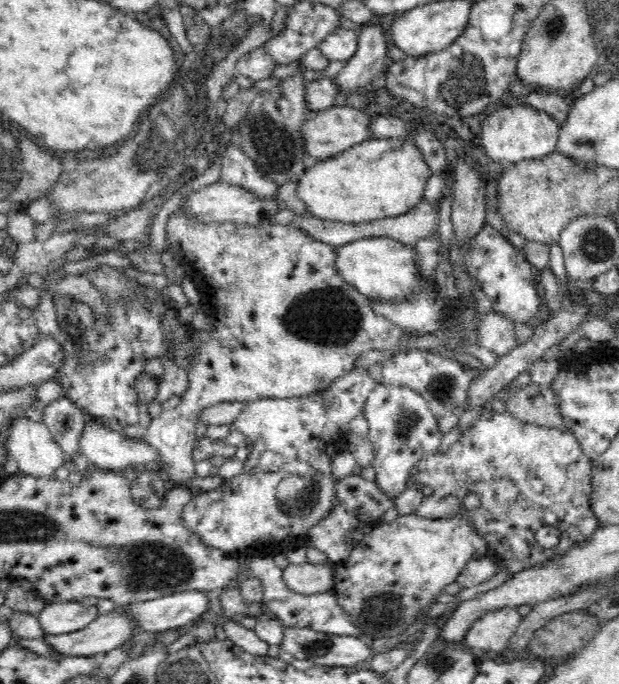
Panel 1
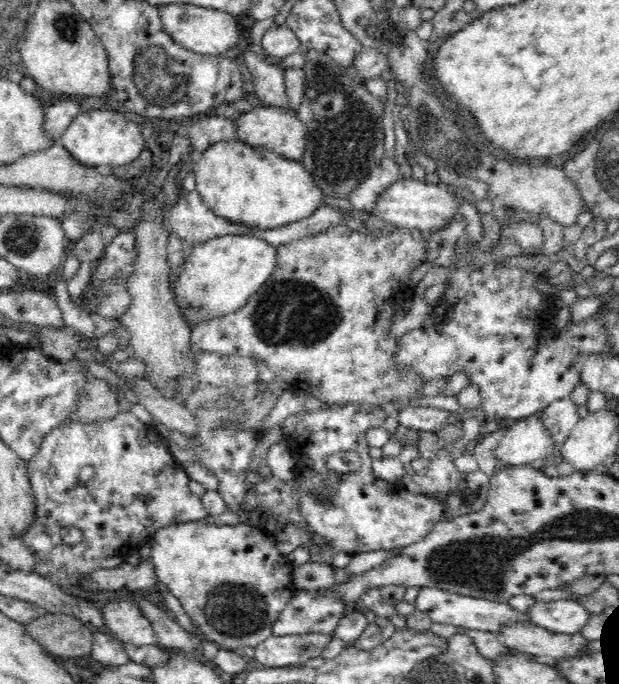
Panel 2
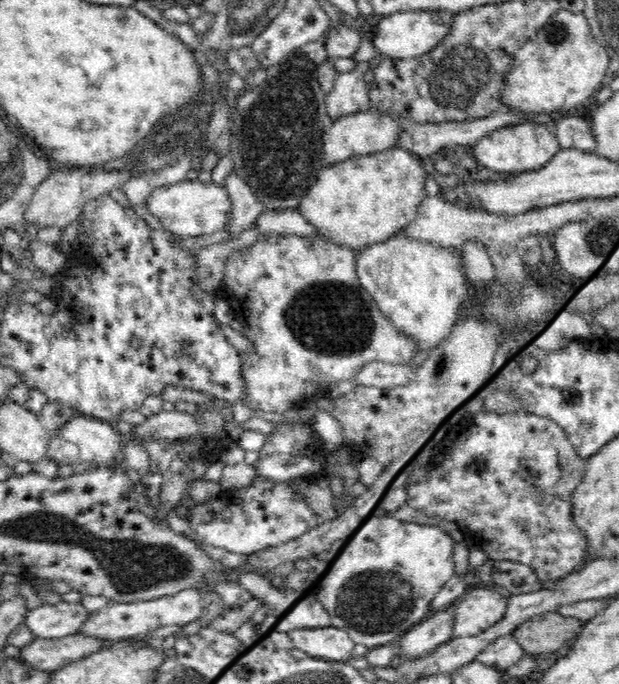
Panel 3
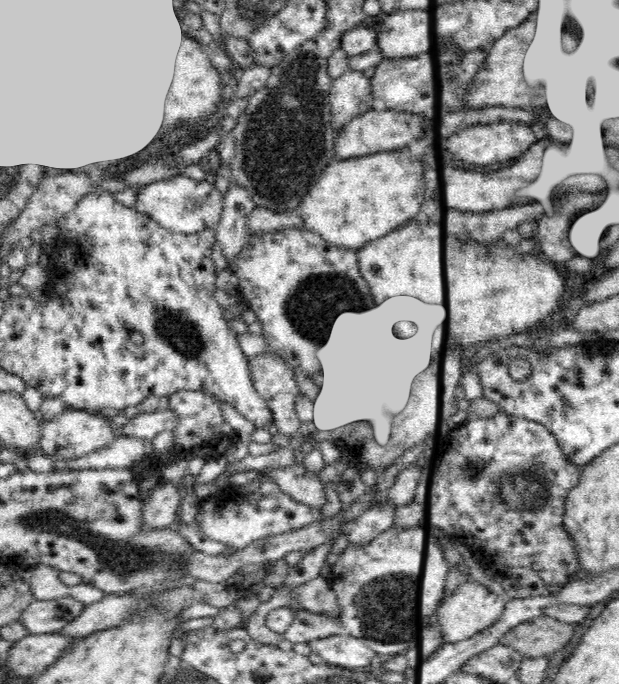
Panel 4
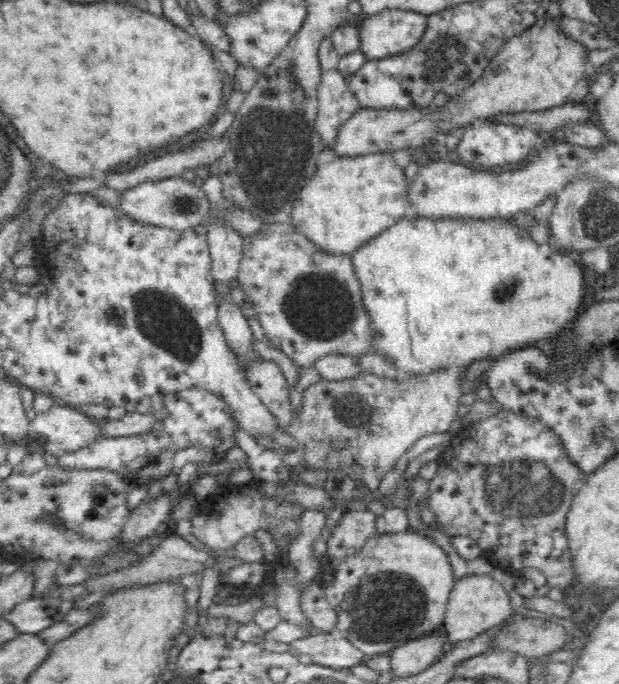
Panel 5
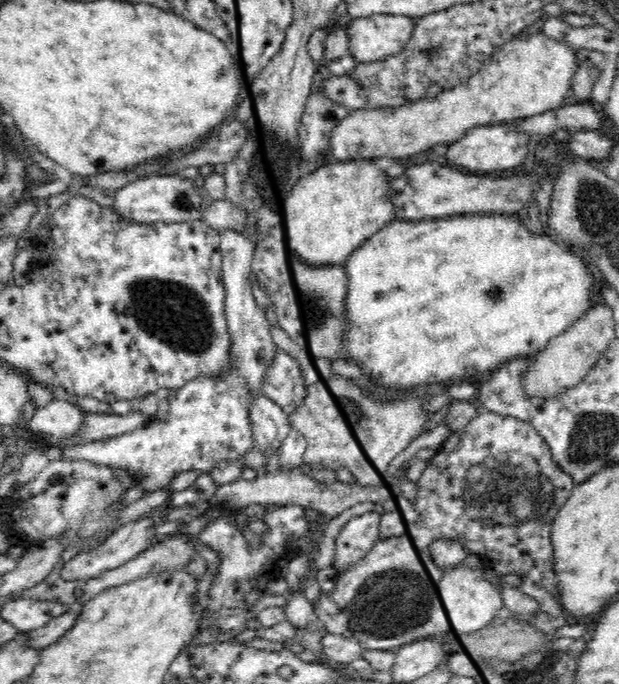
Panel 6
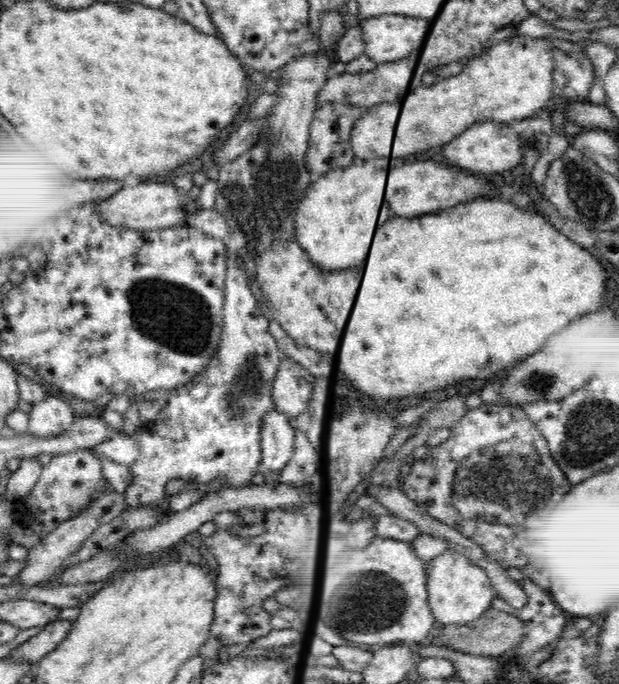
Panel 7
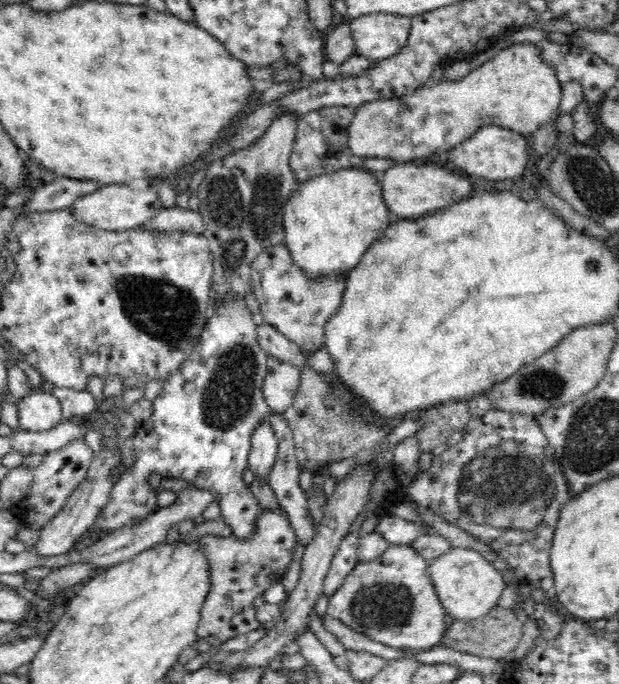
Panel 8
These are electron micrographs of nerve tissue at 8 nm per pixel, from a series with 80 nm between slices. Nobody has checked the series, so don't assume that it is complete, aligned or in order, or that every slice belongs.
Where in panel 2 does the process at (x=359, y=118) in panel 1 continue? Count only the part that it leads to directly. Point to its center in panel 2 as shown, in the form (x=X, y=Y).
(x=277, y=129)

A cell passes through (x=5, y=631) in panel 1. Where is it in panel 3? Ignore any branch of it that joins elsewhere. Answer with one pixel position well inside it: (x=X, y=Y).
(x=6, y=617)

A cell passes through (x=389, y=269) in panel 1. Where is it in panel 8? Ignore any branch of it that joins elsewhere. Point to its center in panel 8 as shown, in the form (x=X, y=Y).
(x=407, y=343)

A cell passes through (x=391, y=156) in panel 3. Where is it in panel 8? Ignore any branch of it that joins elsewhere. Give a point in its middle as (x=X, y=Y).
(x=332, y=220)

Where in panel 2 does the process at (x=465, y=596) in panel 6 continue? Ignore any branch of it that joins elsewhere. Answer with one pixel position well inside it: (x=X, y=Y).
(x=122, y=621)

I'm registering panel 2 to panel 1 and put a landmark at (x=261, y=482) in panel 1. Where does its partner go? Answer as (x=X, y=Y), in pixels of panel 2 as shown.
(x=357, y=482)

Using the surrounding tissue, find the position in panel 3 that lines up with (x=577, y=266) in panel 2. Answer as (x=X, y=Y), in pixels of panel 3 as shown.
(x=43, y=268)

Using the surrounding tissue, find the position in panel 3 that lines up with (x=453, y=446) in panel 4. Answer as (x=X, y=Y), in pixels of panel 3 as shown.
(x=459, y=440)

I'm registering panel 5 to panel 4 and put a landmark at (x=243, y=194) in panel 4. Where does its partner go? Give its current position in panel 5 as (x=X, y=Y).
(x=236, y=194)

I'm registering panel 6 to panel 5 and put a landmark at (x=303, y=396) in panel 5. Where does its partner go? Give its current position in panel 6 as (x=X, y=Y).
(x=313, y=392)

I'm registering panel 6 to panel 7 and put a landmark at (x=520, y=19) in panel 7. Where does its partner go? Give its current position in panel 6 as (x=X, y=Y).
(x=531, y=23)

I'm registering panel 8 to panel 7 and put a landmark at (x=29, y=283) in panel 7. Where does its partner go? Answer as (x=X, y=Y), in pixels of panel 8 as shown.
(x=21, y=281)

